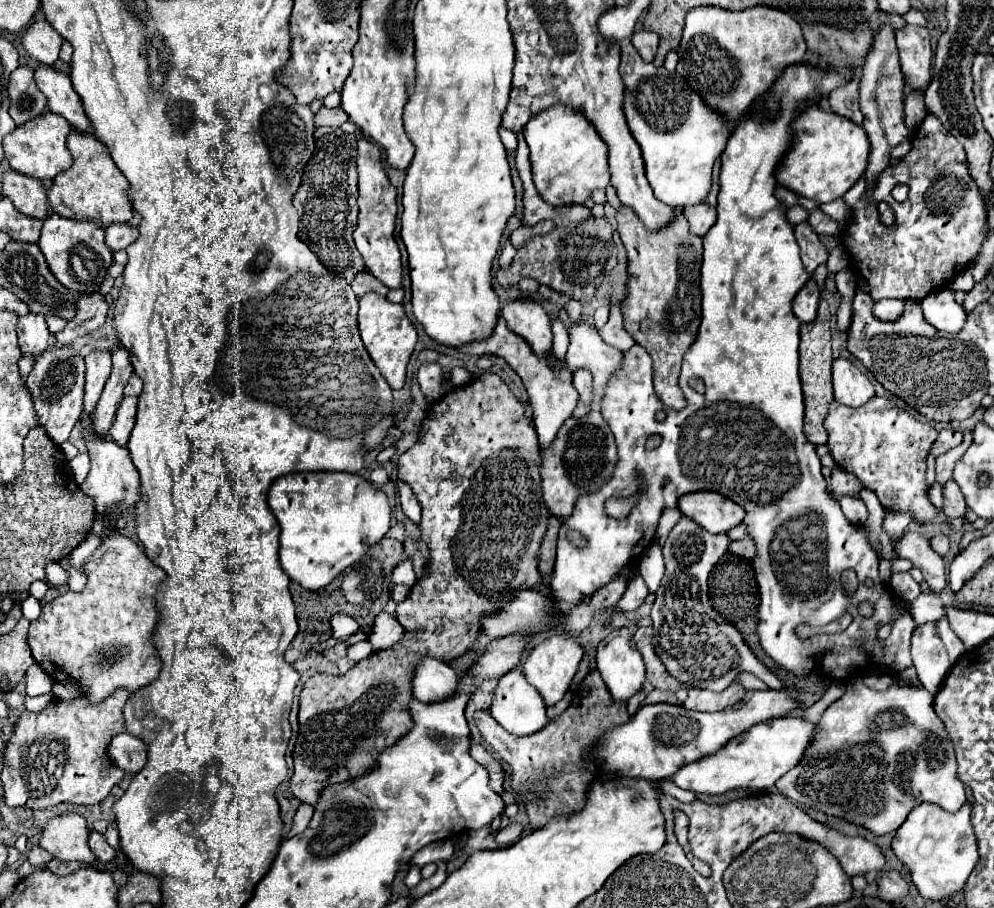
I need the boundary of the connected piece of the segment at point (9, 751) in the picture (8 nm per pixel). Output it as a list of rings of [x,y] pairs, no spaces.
[[[118,688],[102,702],[78,698],[74,702],[52,700],[42,712],[24,710],[4,750],[4,800],[8,806],[52,808],[56,804],[94,806],[102,802],[124,776],[110,760],[110,740],[124,732],[122,708],[130,692]]]

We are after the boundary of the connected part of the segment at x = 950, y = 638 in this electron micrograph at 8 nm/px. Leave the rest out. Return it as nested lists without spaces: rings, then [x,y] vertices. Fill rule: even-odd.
[[[946,618],[938,622],[938,634],[940,634],[940,638],[942,638],[942,642],[944,642],[946,650],[948,650],[950,660],[952,660],[952,662],[956,662],[956,660],[958,660],[958,656],[962,656],[962,654],[966,652],[966,648],[964,648],[964,644],[960,642],[960,638],[950,630],[950,626],[948,626],[948,620],[946,620]]]

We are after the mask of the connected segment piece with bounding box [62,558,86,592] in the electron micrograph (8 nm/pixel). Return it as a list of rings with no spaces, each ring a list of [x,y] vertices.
[[[62,558],[62,566],[68,570],[68,574],[70,574],[70,582],[68,582],[68,590],[72,590],[72,592],[78,592],[78,590],[82,590],[84,586],[86,586],[86,576],[80,572],[76,572],[70,564],[68,564],[68,558]]]

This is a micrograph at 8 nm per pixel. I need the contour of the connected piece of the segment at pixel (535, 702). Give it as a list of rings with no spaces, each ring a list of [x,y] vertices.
[[[510,670],[500,678],[490,708],[492,718],[514,736],[530,736],[548,722],[546,704],[520,670]]]

